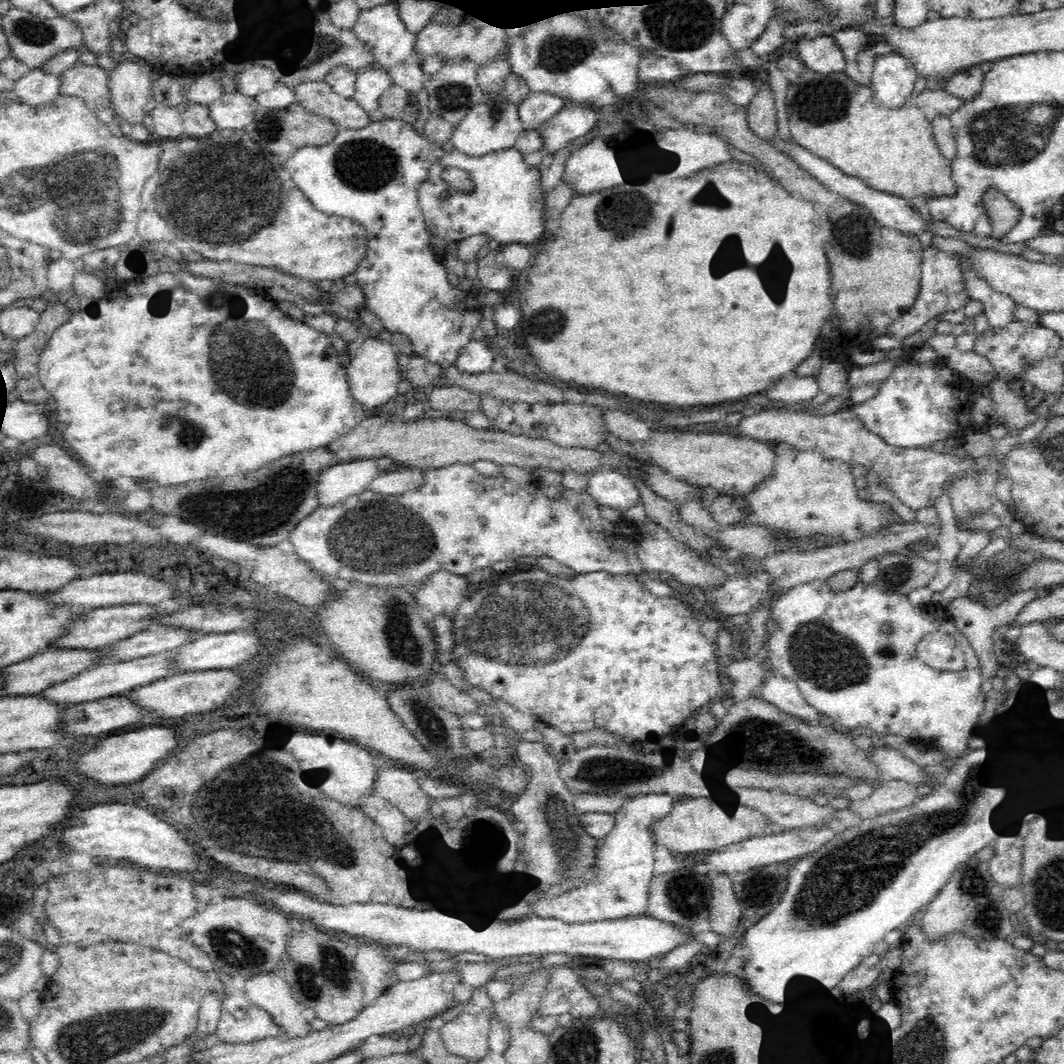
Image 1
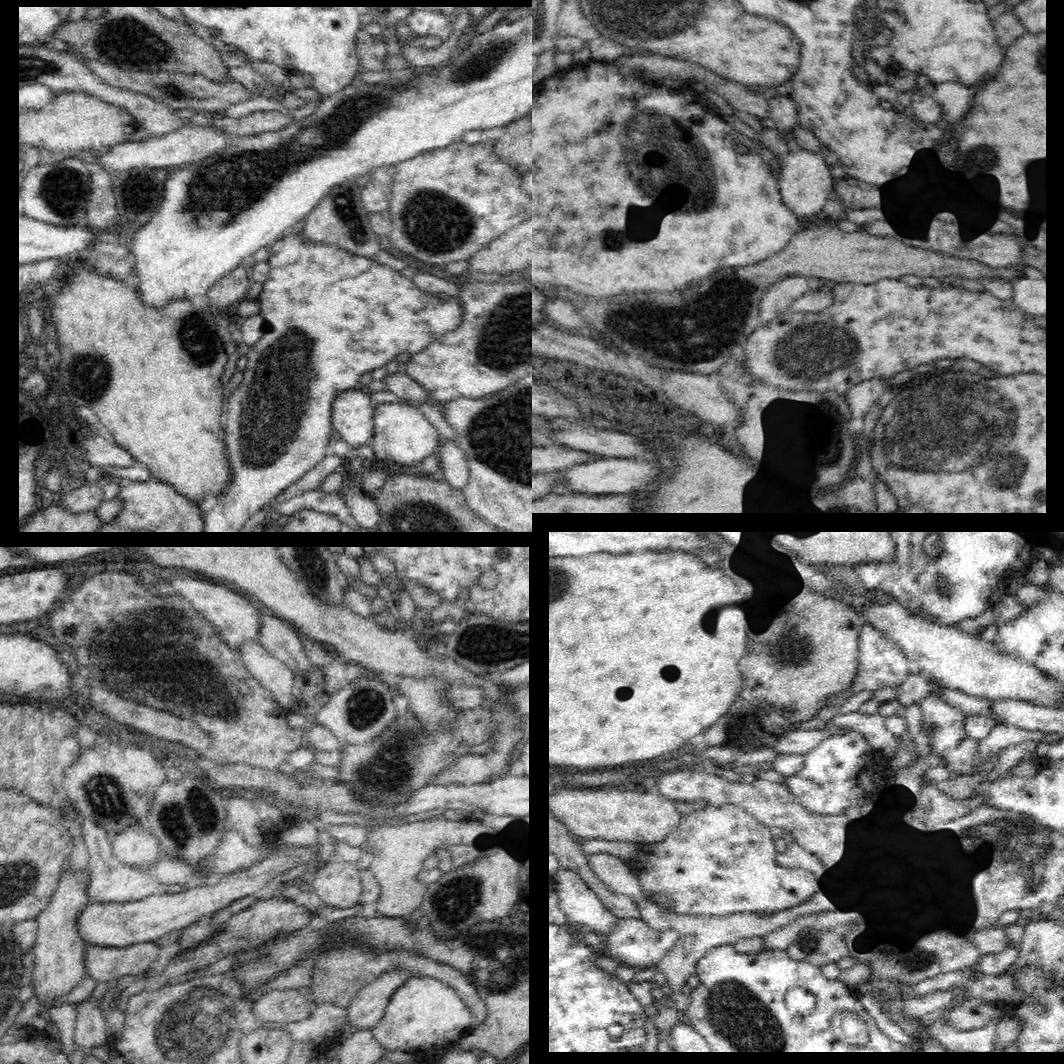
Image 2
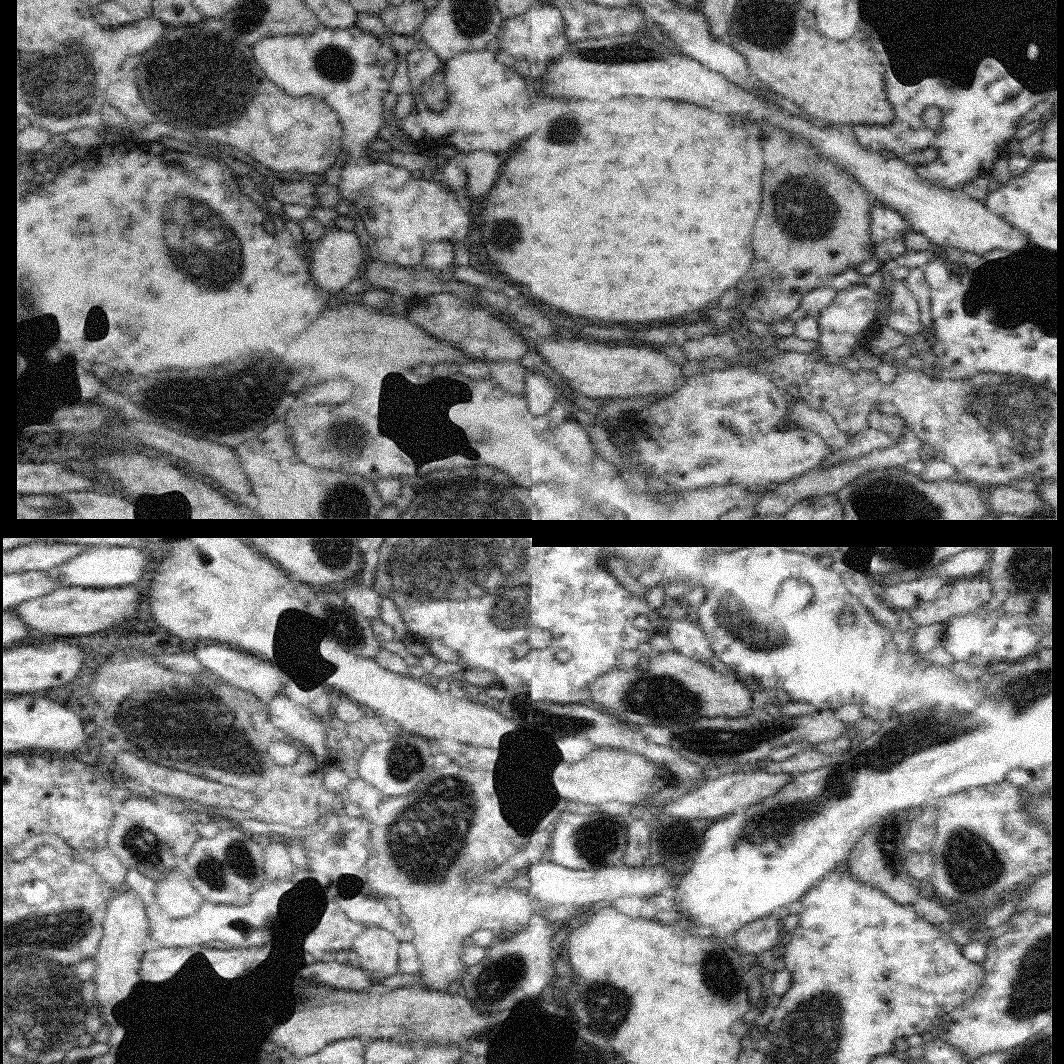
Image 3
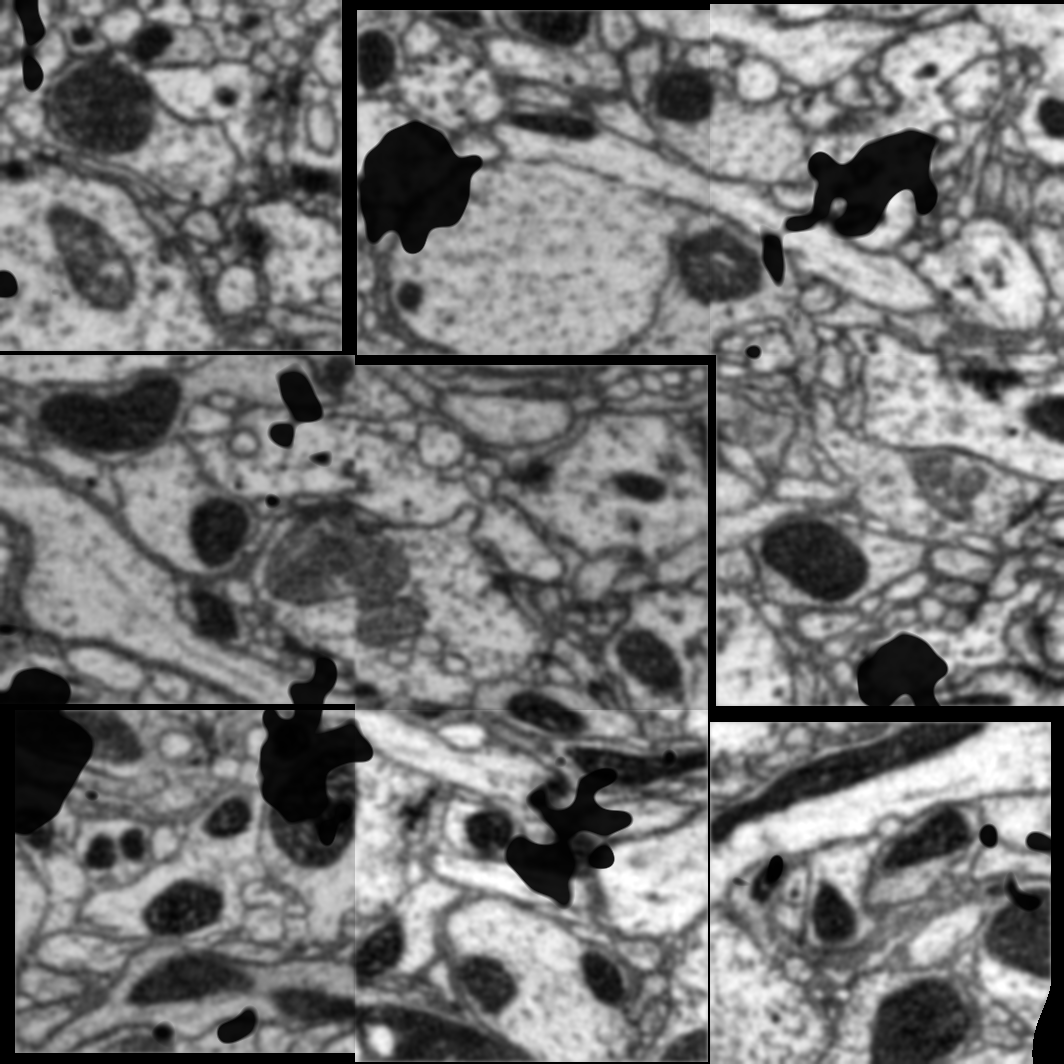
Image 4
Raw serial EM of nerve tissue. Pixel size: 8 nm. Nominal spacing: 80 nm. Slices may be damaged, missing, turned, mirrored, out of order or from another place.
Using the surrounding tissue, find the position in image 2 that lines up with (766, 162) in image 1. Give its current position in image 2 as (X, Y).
(700, 540)

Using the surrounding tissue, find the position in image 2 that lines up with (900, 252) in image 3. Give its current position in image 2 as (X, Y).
(897, 693)

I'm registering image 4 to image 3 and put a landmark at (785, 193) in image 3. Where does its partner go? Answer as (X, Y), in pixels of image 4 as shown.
(700, 254)

